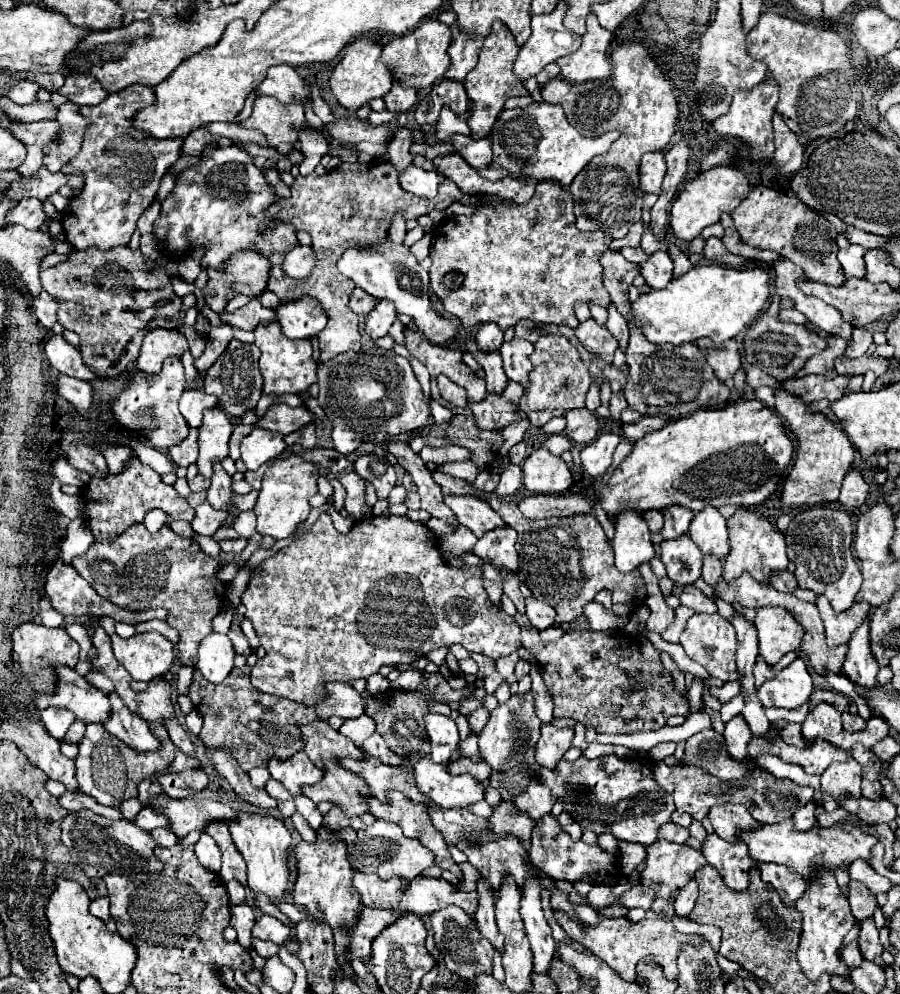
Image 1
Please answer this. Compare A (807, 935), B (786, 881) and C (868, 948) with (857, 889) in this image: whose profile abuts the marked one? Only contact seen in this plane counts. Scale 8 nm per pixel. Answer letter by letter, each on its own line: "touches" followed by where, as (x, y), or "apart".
A: touches (850, 909)
B: apart
C: touches (864, 918)

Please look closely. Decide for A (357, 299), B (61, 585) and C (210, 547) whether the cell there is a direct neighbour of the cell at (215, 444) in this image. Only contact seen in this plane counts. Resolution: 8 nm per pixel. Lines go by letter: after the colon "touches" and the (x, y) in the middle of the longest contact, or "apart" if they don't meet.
A: apart
B: apart
C: apart

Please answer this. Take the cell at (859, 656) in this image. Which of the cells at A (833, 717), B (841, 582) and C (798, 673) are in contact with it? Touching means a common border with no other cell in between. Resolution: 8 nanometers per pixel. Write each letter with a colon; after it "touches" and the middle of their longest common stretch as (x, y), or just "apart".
A: apart
B: apart
C: apart

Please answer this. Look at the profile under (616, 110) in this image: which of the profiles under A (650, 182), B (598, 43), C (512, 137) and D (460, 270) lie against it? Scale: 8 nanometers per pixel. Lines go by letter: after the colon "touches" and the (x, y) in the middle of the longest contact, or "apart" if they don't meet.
A: touches (648, 152)
B: touches (597, 79)
C: touches (579, 129)
D: touches (577, 226)

